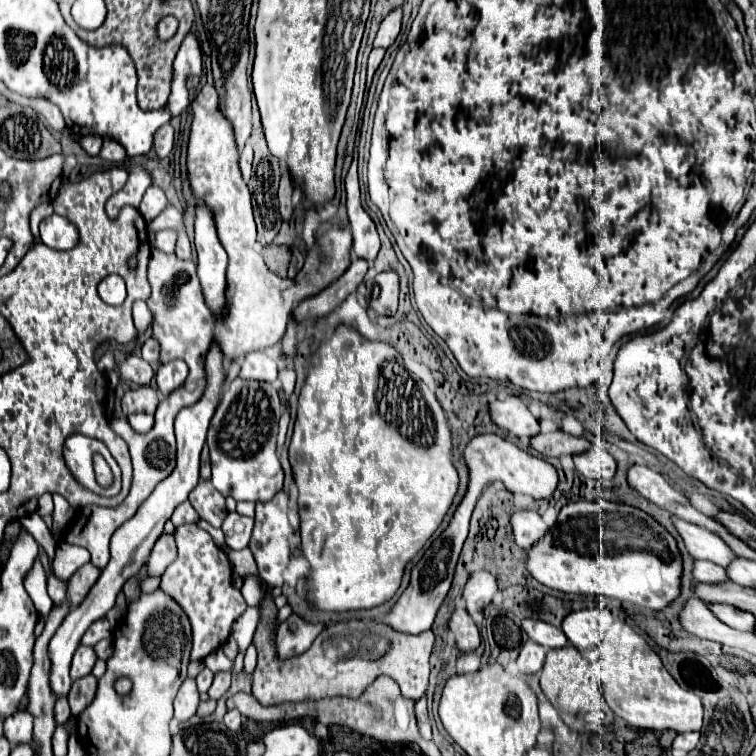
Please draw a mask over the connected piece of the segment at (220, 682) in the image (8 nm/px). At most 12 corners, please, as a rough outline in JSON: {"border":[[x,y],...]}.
{"border":[[217,672],[209,696],[219,700],[231,686],[229,672]]}

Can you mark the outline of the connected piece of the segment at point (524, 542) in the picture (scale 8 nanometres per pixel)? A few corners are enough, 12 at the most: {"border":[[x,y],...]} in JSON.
{"border":[[533,510],[511,516],[515,544],[533,548],[549,530]]}

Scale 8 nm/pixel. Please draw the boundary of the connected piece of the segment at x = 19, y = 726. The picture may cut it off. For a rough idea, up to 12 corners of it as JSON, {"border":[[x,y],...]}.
{"border":[[27,710],[5,720],[5,738],[17,746],[33,738]]}

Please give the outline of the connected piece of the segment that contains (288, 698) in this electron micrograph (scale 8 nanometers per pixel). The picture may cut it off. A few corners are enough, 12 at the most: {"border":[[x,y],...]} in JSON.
{"border":[[277,608],[253,642],[261,704],[359,698],[381,674],[419,700],[429,634],[373,620],[327,626],[301,656],[275,656]]}

